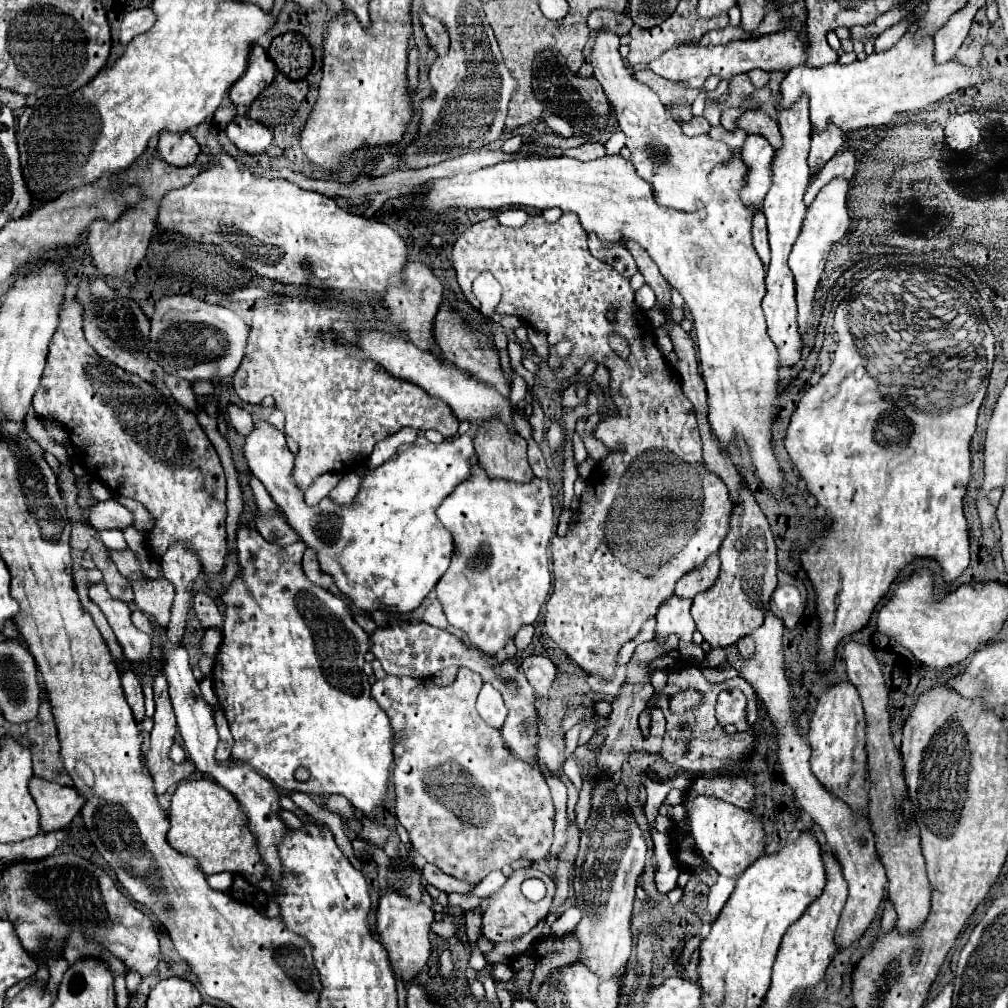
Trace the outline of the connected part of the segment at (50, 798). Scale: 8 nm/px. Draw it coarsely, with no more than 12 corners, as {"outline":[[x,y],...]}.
{"outline":[[29,782],[43,832],[67,828],[85,806],[75,788]]}

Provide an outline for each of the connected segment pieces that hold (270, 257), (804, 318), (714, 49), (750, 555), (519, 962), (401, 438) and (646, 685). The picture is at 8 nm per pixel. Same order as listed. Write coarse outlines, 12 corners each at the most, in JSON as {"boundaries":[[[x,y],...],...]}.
{"boundaries":[[[207,138],[155,220],[281,284],[381,294],[407,244]],[[835,178],[807,208],[789,266],[805,330],[829,250],[849,230],[849,184]],[[795,30],[717,46],[675,46],[649,68],[701,88],[753,68],[807,64]],[[749,488],[691,616],[713,648],[763,624],[775,542]],[[573,932],[511,956],[497,988],[535,1002],[541,982],[581,958]],[[403,428],[375,446],[368,467],[374,469],[413,442],[413,428]],[[643,662],[627,664],[599,764],[615,774],[633,752],[660,752],[666,726],[653,708],[648,739],[637,718],[653,686]]]}

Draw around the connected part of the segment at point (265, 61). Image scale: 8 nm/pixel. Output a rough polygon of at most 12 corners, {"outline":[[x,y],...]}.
{"outline":[[259,44],[247,70],[229,90],[231,102],[249,106],[273,82],[277,68]]}

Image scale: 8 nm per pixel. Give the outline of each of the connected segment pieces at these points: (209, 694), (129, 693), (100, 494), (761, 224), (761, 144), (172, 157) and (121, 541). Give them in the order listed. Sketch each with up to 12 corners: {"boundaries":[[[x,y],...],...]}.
{"boundaries":[[[211,678],[201,680],[205,702],[215,710],[219,702]],[[125,662],[125,698],[133,710],[135,722],[145,718],[143,690],[131,664]],[[97,479],[90,491],[98,501],[112,497],[111,490]],[[761,212],[753,216],[753,246],[767,268],[771,254],[767,224]],[[749,134],[741,160],[747,166],[741,202],[759,208],[771,188],[775,150]],[[191,134],[159,136],[157,154],[191,166],[201,148]],[[101,530],[109,550],[127,550],[121,530]]]}

